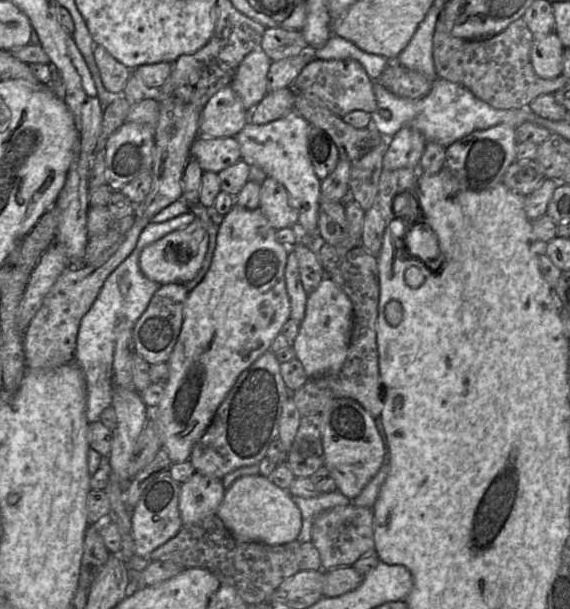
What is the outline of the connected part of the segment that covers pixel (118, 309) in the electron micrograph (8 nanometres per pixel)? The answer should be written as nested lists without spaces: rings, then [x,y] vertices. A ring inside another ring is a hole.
[[[189,211],[161,223],[150,222],[141,232],[131,254],[107,277],[90,310],[81,320],[74,362],[83,372],[86,382],[86,417],[89,423],[100,419],[102,411],[112,404],[112,365],[115,343],[125,330],[132,330],[146,310],[160,284],[148,279],[140,270],[139,256],[142,250],[165,235],[186,227],[197,216]]]

